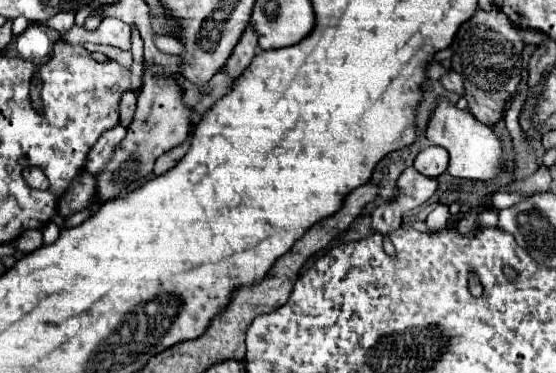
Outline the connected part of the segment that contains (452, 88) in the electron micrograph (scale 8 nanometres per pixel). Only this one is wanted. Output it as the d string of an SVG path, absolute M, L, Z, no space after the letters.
M451 70L451 74L445 74L443 78L441 78L441 84L449 90L449 92L455 92L455 94L459 94L459 96L463 96L463 80L461 80L461 76L457 74L457 72L453 72Z

